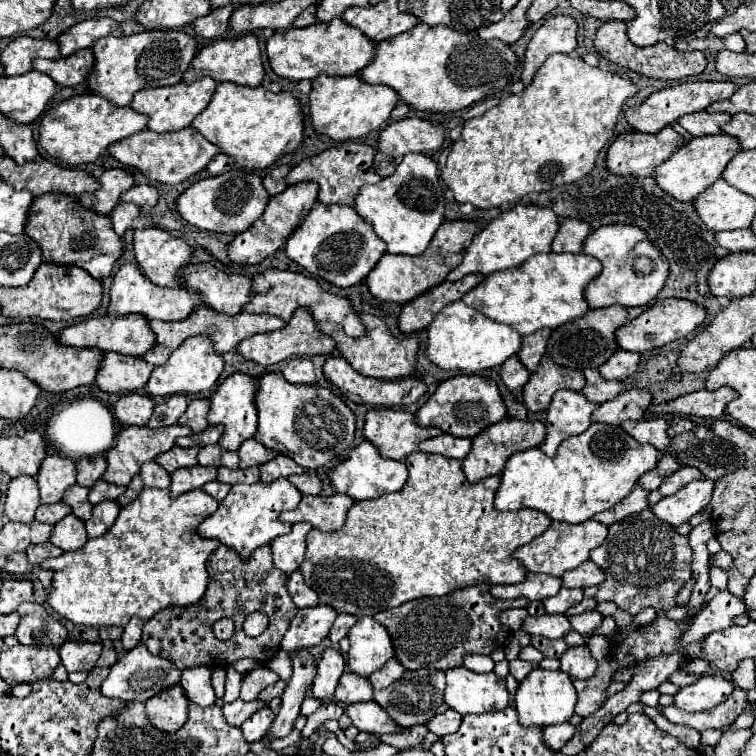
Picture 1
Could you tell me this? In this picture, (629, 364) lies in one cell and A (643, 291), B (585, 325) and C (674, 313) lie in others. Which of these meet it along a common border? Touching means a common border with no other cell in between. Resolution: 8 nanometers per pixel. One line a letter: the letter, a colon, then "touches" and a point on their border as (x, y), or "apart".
A: apart
B: touches (609, 359)
C: touches (630, 350)

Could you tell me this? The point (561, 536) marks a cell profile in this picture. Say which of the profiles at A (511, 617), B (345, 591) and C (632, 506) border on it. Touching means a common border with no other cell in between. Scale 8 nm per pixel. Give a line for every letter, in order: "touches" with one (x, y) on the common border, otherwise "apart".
A: apart
B: touches (526, 544)
C: touches (601, 522)

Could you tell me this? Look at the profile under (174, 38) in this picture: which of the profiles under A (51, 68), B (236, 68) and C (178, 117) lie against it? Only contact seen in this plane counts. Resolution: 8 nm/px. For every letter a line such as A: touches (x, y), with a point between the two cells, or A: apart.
A: touches (94, 63)
B: touches (189, 65)
C: touches (152, 88)

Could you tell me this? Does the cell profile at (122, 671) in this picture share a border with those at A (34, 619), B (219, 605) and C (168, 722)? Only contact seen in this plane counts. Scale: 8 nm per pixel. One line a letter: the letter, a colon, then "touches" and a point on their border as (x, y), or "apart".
A: apart
B: touches (161, 656)
C: touches (161, 691)

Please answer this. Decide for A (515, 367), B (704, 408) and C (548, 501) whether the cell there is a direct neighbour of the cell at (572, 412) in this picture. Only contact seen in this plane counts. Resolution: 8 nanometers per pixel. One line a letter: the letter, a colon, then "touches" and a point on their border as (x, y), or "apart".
A: apart
B: apart
C: touches (562, 442)

